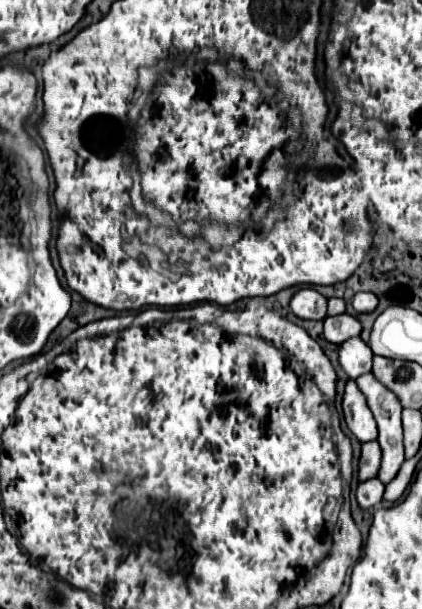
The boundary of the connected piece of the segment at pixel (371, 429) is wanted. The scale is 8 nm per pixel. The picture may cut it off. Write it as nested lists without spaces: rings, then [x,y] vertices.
[[[349,380],[345,388],[345,398],[343,398],[343,414],[349,430],[361,440],[377,440],[377,424],[373,418],[373,412],[367,406],[367,400],[363,392],[359,390],[355,380]]]

